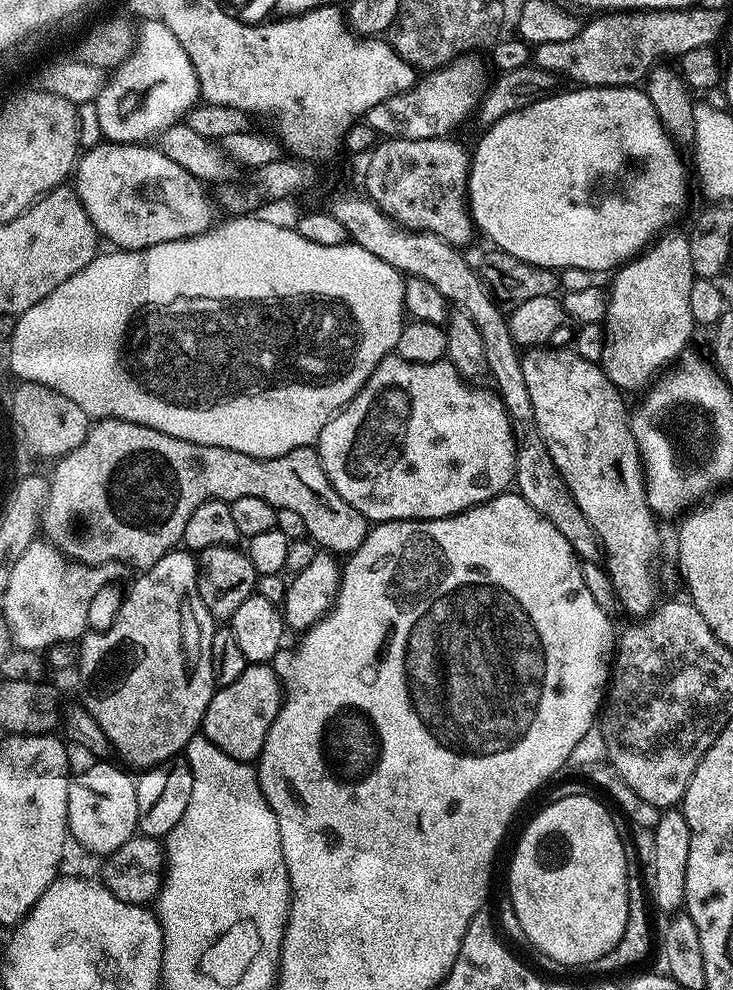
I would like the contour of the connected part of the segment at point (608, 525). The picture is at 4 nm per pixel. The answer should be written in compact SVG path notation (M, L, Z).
M552 347L530 348L520 357L526 390L530 390L530 406L534 406L534 422L546 442L546 450L550 450L550 458L554 458L554 466L560 471L603 549L604 546L606 548L606 571L620 600L620 608L628 611L632 618L643 618L657 603L656 588L652 585L652 559L660 548L660 532L656 529L657 517L648 504L644 469L630 423L630 408L624 405L620 397L623 396L621 389L610 382L597 361L587 360L571 347Z

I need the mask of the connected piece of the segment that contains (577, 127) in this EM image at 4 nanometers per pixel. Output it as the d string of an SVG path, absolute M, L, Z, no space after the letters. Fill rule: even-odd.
M576 86L573 88L573 92L553 91L546 98L542 98L514 114L506 114L506 118L502 118L485 131L488 133L477 142L476 152L474 148L470 156L468 206L475 227L479 231L481 228L496 243L493 245L499 251L514 254L514 258L522 258L522 262L530 262L553 270L581 268L590 270L594 274L608 271L611 273L639 256L661 233L671 229L668 227L684 212L684 203L688 200L688 184L684 180L676 180L675 146L677 147L677 145L674 143L673 137L665 131L647 91L643 87Z

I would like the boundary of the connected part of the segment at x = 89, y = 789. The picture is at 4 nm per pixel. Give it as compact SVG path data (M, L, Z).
M92 762L85 772L80 772L68 781L68 831L73 841L77 840L97 858L108 856L122 842L137 835L138 794L136 780L128 777L123 767L115 768L108 762Z

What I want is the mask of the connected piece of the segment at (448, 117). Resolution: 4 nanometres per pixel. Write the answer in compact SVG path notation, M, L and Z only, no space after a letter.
M461 54L441 68L425 71L410 90L378 102L368 111L366 121L381 137L393 140L438 140L455 133L459 124L473 119L484 98L484 64L477 56Z

